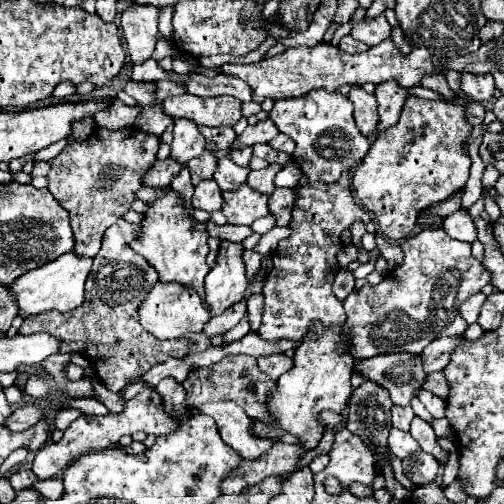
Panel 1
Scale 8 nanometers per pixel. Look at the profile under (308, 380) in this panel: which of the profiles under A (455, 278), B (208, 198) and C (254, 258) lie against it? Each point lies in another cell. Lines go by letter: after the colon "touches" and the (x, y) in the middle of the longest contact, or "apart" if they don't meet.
A: touches (340, 350)
B: apart
C: apart

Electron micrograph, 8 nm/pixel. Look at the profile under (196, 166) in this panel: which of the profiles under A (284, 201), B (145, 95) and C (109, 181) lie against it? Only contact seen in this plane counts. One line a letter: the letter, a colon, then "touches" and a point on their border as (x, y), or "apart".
A: apart
B: apart
C: apart

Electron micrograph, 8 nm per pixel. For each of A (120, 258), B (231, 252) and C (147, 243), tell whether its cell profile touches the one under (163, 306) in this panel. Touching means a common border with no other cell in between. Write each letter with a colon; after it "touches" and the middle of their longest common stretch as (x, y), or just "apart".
A: touches (150, 331)
B: touches (206, 306)
C: touches (180, 283)

